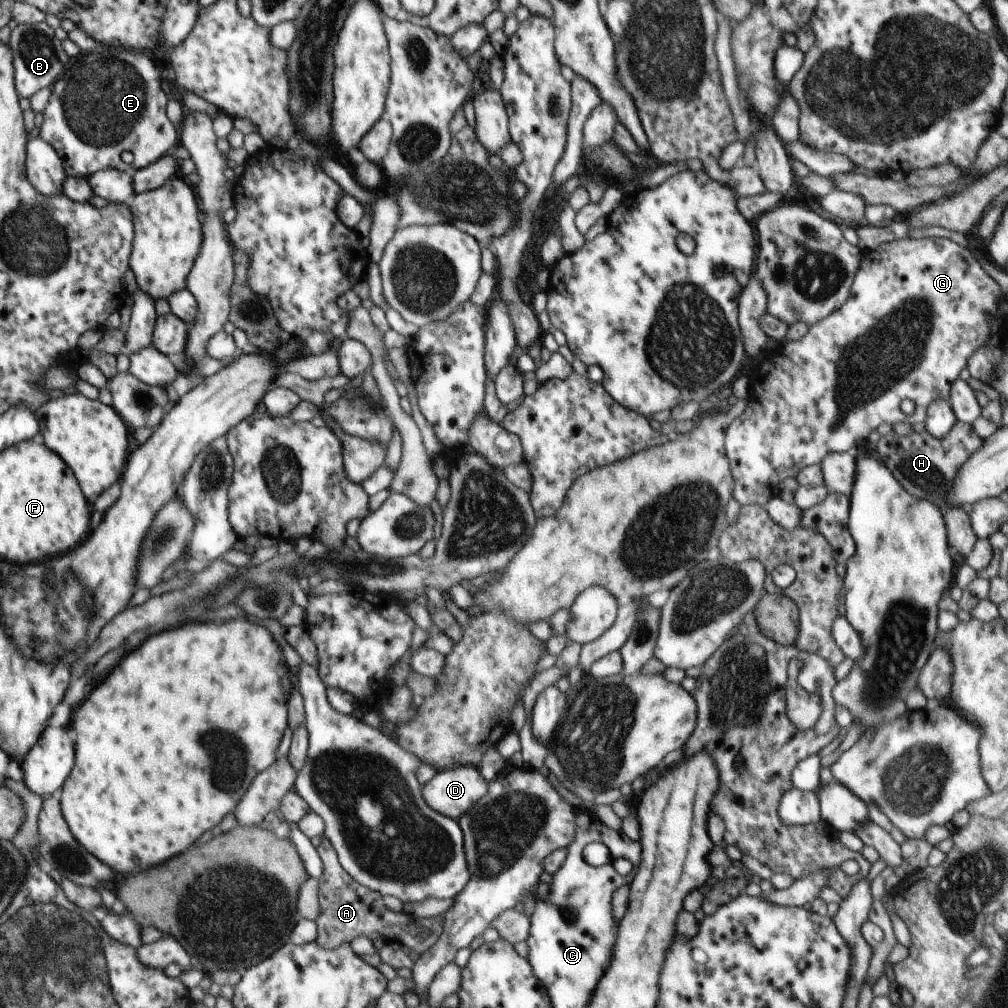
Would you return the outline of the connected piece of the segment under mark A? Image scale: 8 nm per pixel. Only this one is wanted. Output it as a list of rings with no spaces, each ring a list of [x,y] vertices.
[[[323,839],[317,851],[323,862],[323,872],[317,875],[319,879],[317,893],[321,906],[320,916],[315,920],[317,924],[315,942],[318,946],[334,950],[344,943],[350,944],[356,937],[365,936],[371,941],[382,938],[386,944],[395,942],[398,945],[406,945],[421,954],[440,938],[443,929],[442,915],[425,919],[416,917],[408,928],[410,934],[406,934],[407,913],[388,910],[381,894],[355,881],[342,865],[338,864],[337,852],[328,839]]]

